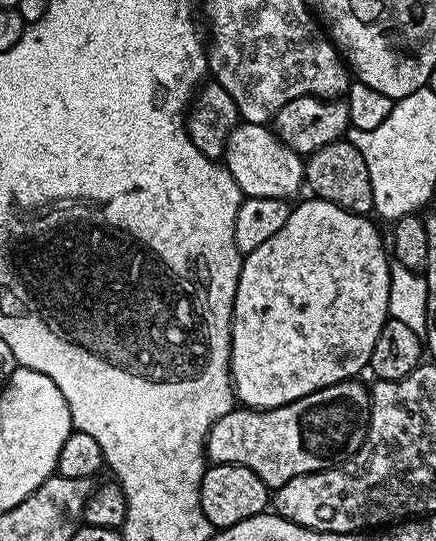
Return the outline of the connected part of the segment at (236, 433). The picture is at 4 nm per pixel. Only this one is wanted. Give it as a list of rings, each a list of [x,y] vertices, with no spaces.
[[[361,380],[319,388],[291,404],[270,410],[234,408],[205,437],[205,452],[213,464],[246,466],[271,488],[295,480],[295,476],[330,470],[353,458],[369,431],[371,390]]]

